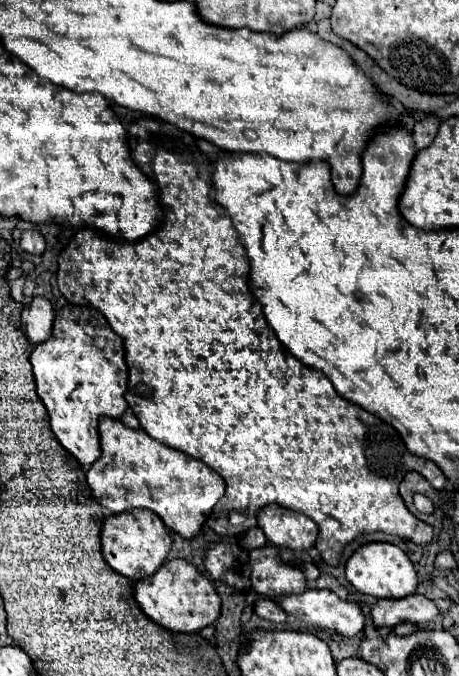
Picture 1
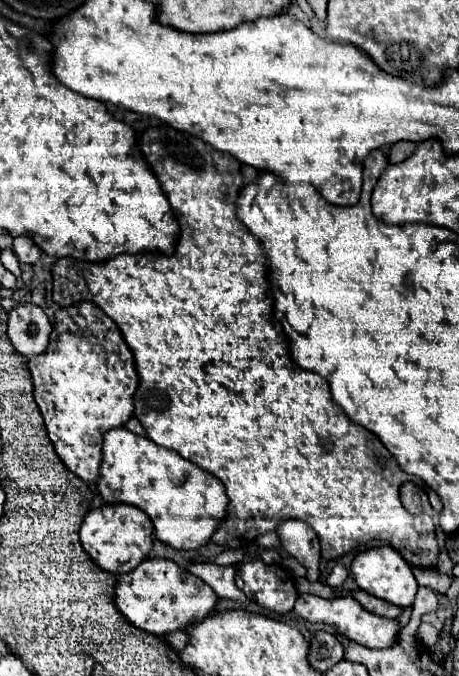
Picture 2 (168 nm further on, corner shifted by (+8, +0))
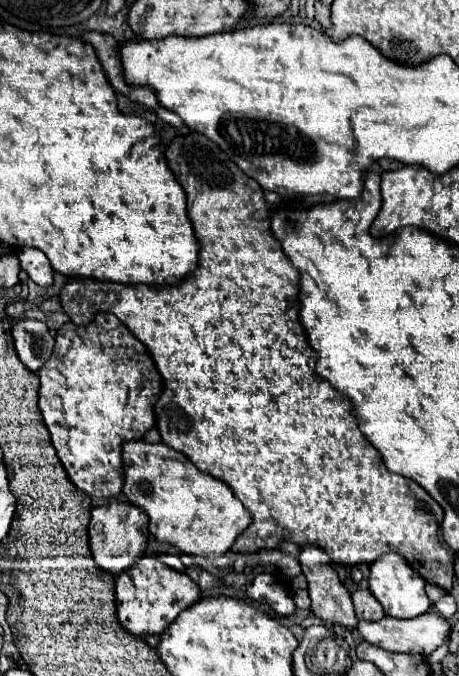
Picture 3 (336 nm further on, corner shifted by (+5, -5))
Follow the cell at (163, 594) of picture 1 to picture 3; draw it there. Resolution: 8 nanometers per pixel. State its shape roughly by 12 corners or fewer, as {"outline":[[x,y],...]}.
{"outline":[[144,556],[116,576],[118,622],[162,634],[200,588]]}

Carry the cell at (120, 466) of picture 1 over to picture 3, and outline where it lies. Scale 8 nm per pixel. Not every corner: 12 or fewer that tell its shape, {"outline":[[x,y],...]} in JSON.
{"outline":[[162,442],[122,446],[122,494],[158,542],[220,556],[250,524]]}

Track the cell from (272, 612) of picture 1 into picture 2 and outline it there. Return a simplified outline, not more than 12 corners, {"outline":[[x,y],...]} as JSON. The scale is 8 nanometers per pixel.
{"outline":[[211,563],[187,567],[207,581],[217,597],[245,603],[235,585],[235,569]]}

